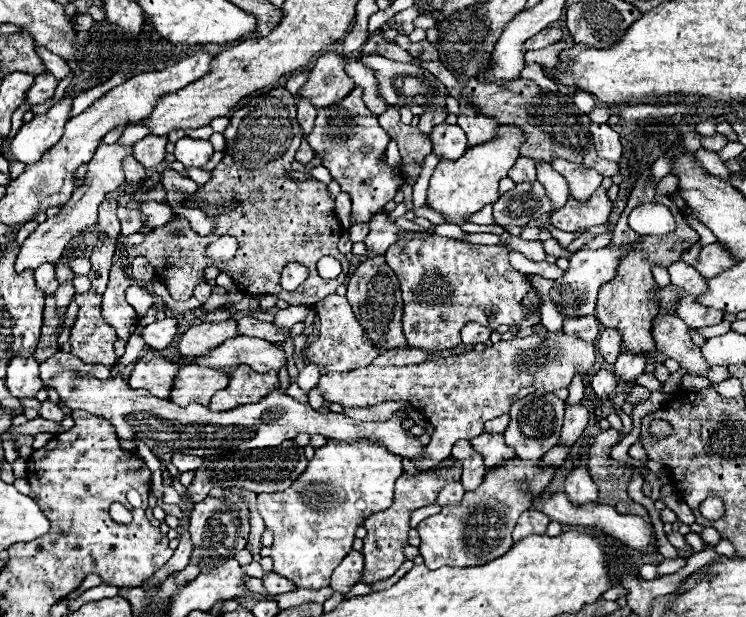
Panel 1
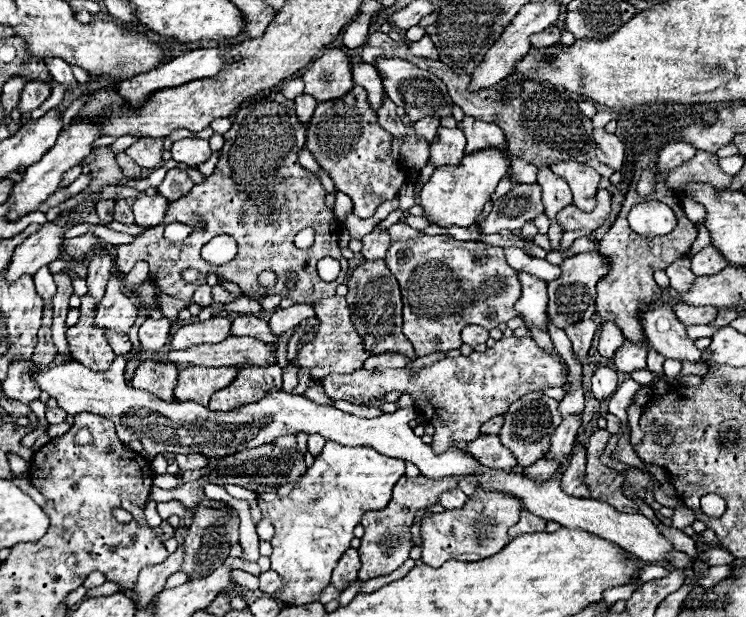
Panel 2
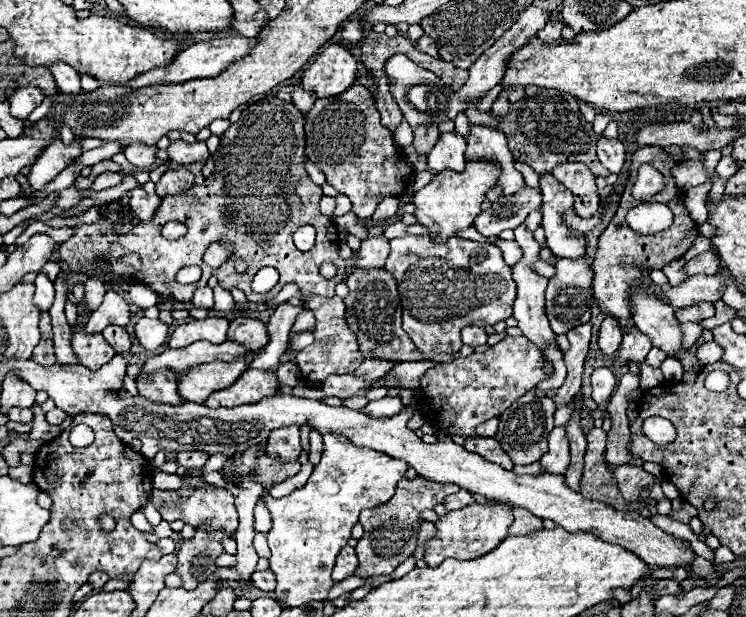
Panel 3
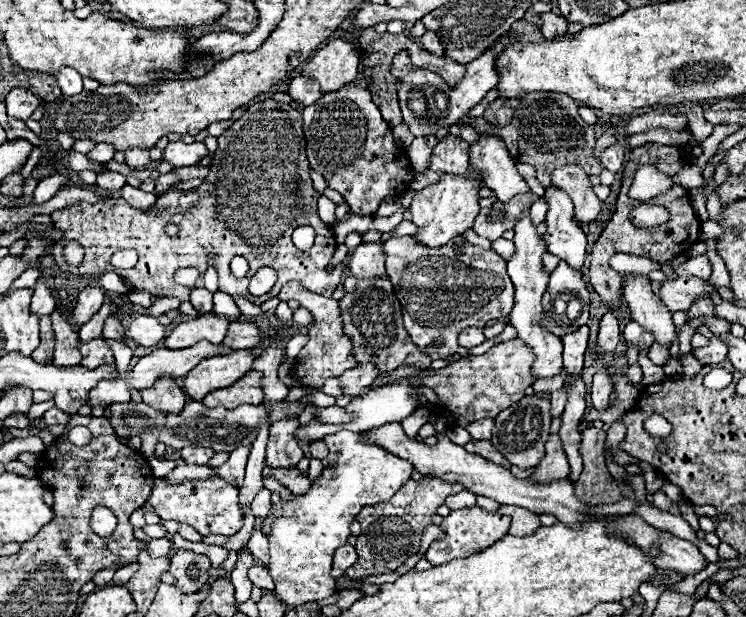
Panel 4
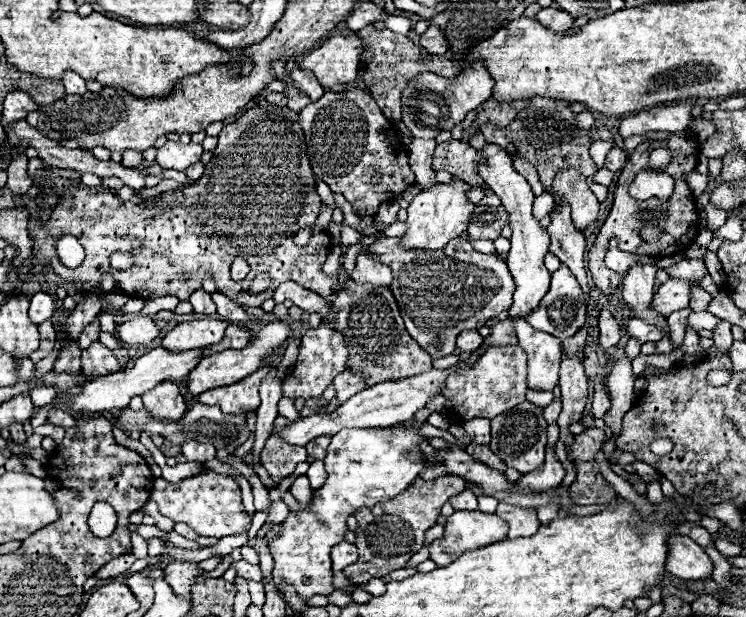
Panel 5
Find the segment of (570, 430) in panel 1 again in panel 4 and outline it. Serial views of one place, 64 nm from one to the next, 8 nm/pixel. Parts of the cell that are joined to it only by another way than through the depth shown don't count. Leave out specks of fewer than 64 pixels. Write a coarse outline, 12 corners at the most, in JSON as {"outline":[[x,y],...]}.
{"outline":[[558,434],[546,440],[546,456],[530,478],[568,478],[570,464]]}

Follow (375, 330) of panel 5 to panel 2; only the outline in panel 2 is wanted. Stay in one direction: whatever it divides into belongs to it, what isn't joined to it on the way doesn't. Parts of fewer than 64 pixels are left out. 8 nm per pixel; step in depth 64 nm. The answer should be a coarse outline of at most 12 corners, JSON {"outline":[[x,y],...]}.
{"outline":[[384,260],[346,282],[366,350],[416,352],[402,334],[398,280]]}

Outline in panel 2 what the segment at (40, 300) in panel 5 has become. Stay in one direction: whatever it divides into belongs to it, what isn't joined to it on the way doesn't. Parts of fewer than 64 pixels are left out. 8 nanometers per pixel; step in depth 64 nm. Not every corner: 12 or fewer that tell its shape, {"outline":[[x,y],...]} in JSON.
{"outline":[[48,266],[34,274],[38,296],[50,300],[56,294]]}

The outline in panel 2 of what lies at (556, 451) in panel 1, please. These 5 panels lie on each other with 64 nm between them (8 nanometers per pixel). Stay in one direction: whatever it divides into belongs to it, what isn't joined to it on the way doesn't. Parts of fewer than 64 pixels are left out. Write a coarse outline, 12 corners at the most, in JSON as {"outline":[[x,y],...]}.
{"outline":[[546,458],[524,468],[528,478],[548,480],[558,470],[556,460]]}

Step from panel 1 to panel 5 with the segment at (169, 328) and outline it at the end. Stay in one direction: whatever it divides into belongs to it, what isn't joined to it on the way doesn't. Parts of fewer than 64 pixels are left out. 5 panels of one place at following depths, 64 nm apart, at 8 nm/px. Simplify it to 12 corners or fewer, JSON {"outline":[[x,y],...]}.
{"outline":[[138,316],[118,328],[126,344],[150,344],[160,328],[148,316]]}

